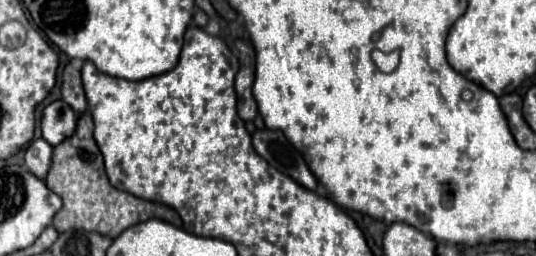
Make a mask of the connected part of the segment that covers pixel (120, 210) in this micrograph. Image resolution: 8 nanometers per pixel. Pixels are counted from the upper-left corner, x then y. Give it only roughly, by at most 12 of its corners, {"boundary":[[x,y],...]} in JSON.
{"boundary":[[92,117],[54,147],[46,185],[62,199],[56,231],[96,231],[162,219],[172,207],[110,185]]}

